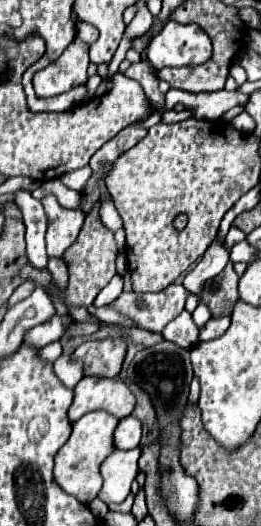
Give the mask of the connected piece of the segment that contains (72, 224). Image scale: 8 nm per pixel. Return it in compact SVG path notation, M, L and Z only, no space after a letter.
M53 195L43 197L41 203L47 215L47 255L61 257L63 251L77 239L85 215L81 209L61 207Z

